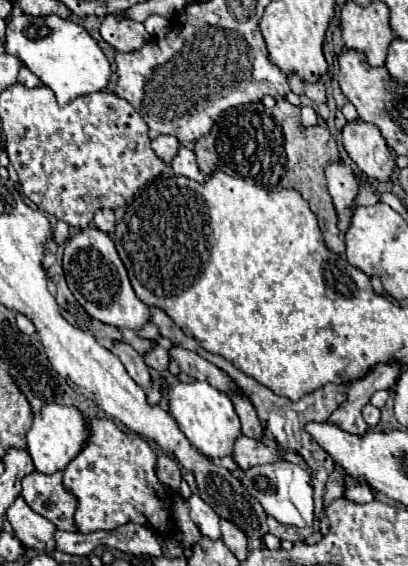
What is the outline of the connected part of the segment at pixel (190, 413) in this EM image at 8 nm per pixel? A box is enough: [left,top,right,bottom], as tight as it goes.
[166,381,242,457]

